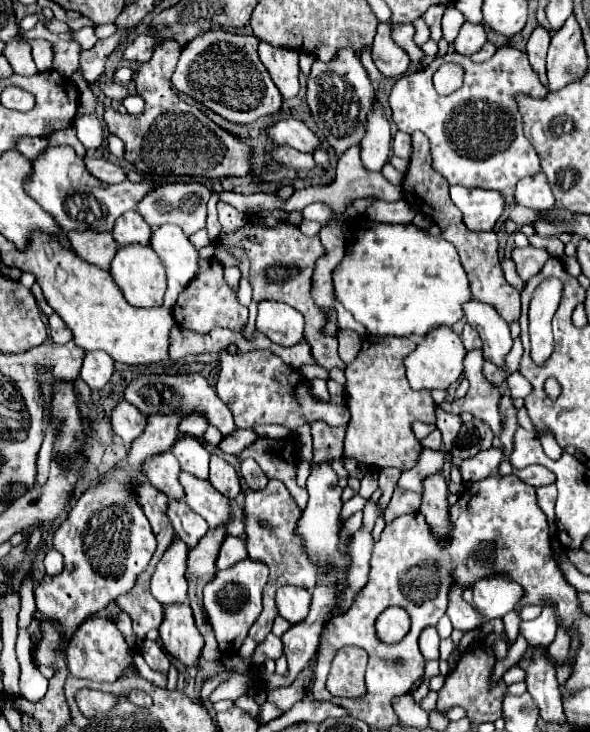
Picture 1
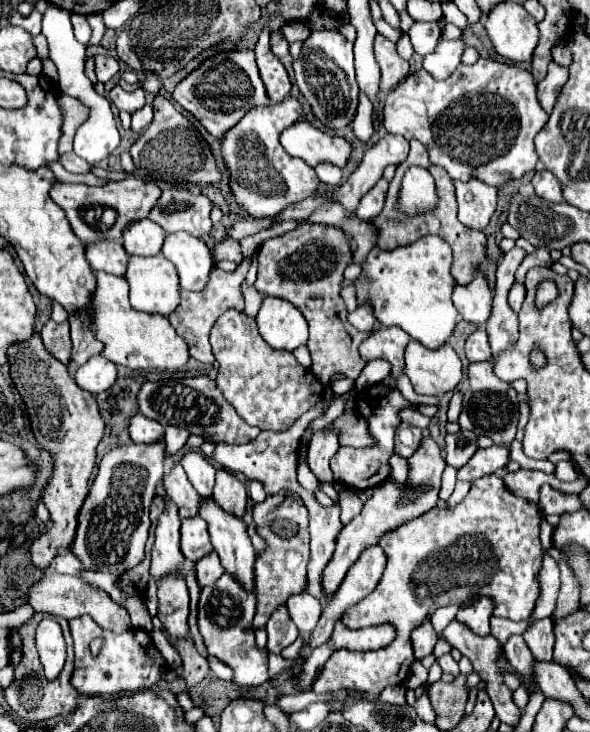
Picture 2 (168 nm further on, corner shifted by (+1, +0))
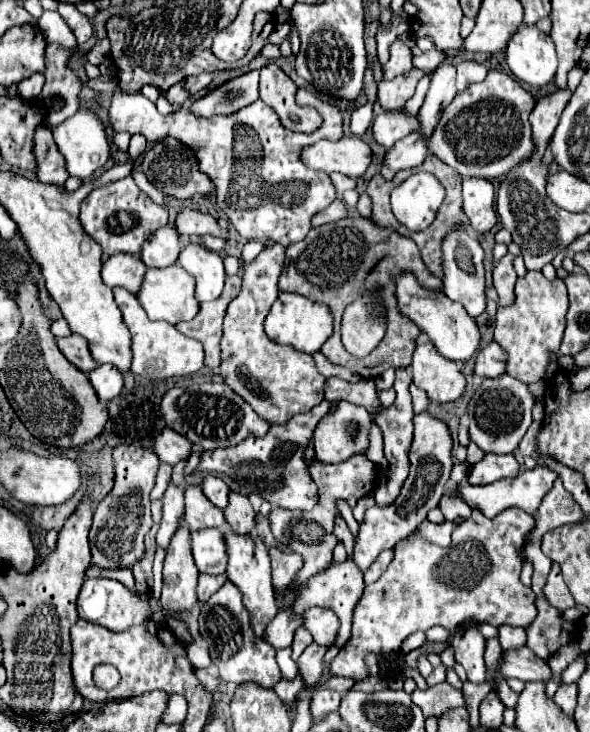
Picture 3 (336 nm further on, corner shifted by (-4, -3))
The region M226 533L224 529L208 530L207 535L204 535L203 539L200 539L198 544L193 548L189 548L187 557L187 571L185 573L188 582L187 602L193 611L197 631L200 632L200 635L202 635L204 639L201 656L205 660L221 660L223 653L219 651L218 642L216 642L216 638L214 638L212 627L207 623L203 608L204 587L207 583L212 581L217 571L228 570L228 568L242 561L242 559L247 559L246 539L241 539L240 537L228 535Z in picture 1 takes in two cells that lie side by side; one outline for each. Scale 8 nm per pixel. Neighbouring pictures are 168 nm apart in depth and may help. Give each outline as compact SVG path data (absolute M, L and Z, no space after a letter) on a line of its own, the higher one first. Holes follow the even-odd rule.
M208 530L207 535L204 535L203 539L196 544L193 548L189 548L187 557L187 571L185 573L186 580L188 582L187 587L187 602L193 611L193 616L196 622L197 631L200 632L204 639L204 645L202 646L201 656L205 660L221 660L223 653L219 651L218 642L214 638L212 627L207 623L207 618L203 608L203 590L207 583L210 583L217 573L216 570L216 559L220 544L225 537L226 530Z
M225 534L216 559L216 570L228 570L228 568L247 559L246 539Z

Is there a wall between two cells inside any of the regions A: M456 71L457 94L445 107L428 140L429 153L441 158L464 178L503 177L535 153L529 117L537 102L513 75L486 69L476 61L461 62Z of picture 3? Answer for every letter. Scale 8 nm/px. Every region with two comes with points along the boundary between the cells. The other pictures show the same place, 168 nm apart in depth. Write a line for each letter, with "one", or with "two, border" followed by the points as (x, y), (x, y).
A: two, border (489, 69), (483, 80), (474, 82), (462, 92), (457, 93)

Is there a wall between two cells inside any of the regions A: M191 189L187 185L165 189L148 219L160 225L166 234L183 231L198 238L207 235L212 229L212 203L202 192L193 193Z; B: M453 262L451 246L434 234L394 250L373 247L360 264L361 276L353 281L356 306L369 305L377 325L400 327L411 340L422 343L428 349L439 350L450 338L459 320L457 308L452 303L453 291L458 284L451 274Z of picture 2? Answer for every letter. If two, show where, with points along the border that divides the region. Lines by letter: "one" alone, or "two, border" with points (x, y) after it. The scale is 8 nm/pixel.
A: one
B: one

